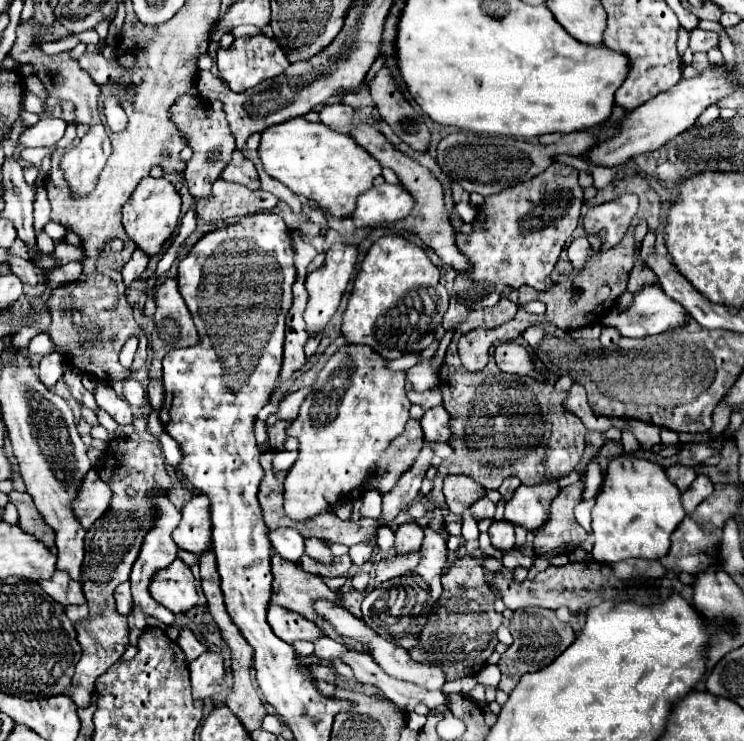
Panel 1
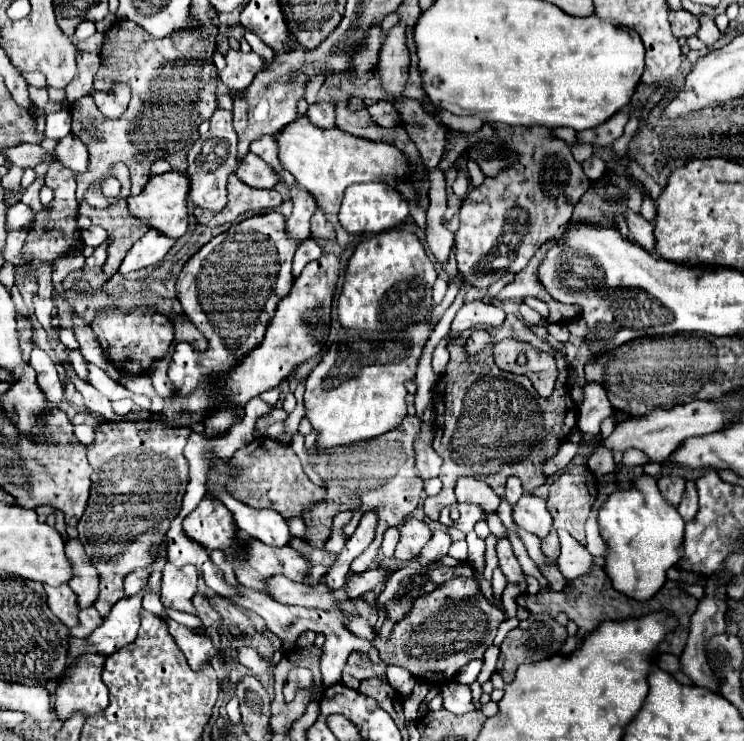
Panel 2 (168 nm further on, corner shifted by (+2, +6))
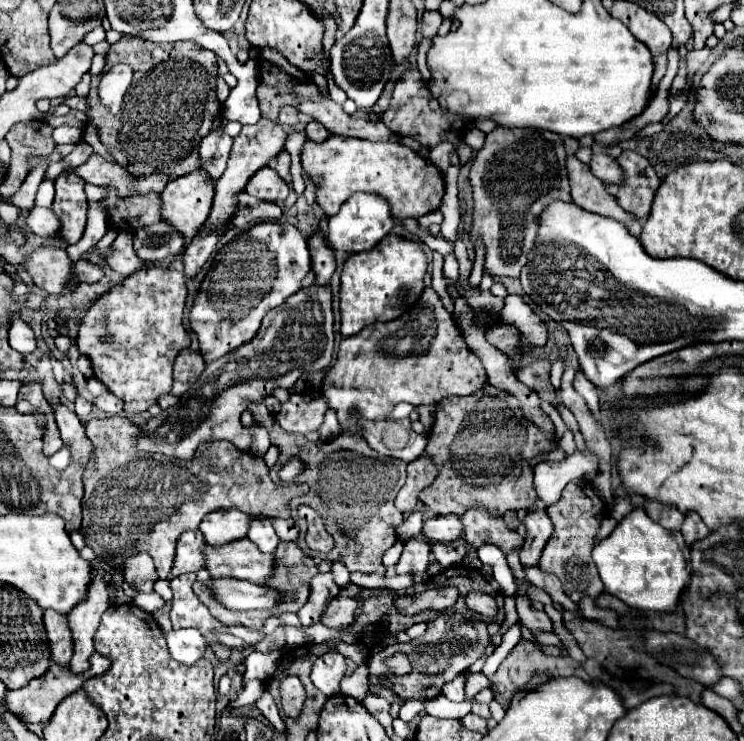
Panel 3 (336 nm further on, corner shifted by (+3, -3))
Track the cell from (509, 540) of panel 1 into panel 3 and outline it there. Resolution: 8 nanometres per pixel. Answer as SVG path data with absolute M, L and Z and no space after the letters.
M518 583L518 587L520 587L520 595L516 597L516 607L518 607L520 623L530 631L550 631L552 633L554 629L552 629L550 617L532 607L532 601L526 597L526 585Z

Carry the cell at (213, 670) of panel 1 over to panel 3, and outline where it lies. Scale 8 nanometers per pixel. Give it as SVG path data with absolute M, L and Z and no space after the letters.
M180 629L180 631L168 631L164 633L170 655L186 665L196 663L204 651L206 651L206 641L200 635L198 629Z

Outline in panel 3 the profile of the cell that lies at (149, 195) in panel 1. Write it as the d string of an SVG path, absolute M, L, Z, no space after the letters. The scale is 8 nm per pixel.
M196 169L170 181L160 197L164 201L164 221L172 221L172 225L190 241L210 215L214 181L204 169Z

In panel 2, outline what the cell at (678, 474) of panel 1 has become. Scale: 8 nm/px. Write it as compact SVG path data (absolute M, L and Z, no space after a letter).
M661 476L659 478L659 488L661 488L663 496L673 506L677 506L681 496L683 496L683 490L685 490L685 478L683 476Z

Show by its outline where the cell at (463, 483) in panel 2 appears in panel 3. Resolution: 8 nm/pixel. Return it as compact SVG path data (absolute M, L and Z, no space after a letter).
M468 509L468 513L464 513L462 517L462 539L470 545L470 547L480 547L482 543L492 543L496 545L504 555L508 555L510 551L516 551L522 547L522 539L516 531L510 531L502 517L494 517L490 513L486 513L484 509Z

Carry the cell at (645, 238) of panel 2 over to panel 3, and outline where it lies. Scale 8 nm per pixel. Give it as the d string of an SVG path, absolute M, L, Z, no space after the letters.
M568 155L566 169L568 169L568 179L570 179L570 195L576 205L592 213L600 213L616 221L622 221L624 225L634 223L634 217L626 213L624 209L620 209L620 205L616 205L616 199L606 193L604 183L592 175L586 163L578 161L574 155Z

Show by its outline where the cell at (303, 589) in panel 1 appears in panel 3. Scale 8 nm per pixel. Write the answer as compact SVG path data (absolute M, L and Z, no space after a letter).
M250 539L230 541L226 545L204 545L202 555L212 577L232 575L252 583L264 583L272 571L272 555L260 553Z

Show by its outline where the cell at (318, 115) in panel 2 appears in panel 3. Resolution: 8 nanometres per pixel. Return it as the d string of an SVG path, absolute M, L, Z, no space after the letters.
M310 121L310 123L306 125L306 137L308 137L310 141L314 141L314 143L322 143L324 139L328 139L328 131L326 131L326 127L320 125L318 121Z

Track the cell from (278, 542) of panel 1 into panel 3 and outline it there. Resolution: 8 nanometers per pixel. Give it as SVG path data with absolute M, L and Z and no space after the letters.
M256 517L252 521L250 531L248 531L248 539L254 541L262 553L274 553L278 541L280 541L276 537L276 531L272 529L270 519L266 519L266 517Z

